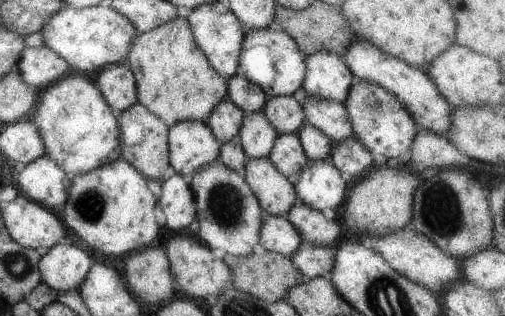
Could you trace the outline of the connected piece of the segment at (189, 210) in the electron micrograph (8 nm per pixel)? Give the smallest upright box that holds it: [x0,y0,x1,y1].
[159,174,197,233]

